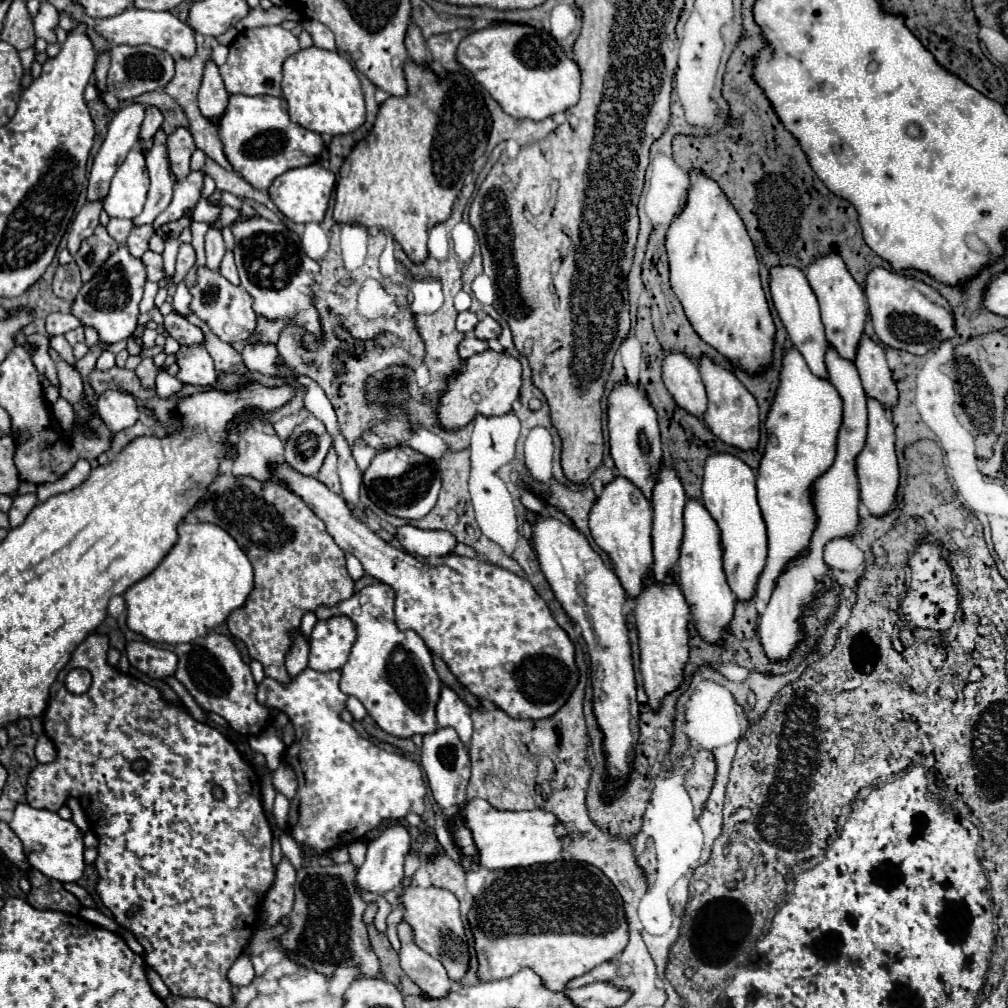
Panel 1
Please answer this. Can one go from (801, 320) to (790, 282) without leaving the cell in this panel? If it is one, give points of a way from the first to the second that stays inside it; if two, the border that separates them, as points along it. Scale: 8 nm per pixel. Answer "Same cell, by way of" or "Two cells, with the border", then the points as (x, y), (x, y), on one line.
Same cell, by way of (800, 300)

